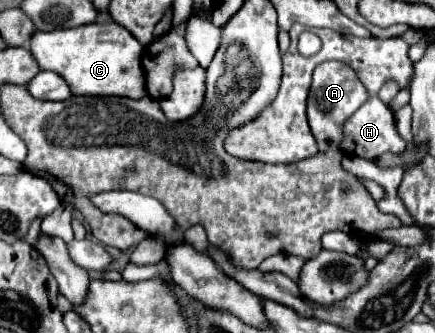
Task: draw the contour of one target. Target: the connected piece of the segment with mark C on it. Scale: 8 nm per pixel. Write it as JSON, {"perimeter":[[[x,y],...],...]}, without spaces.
{"perimeter":[[[93,22],[53,32],[33,32],[29,52],[41,70],[61,74],[73,96],[145,96],[145,76],[141,70],[143,46],[117,22]]]}

